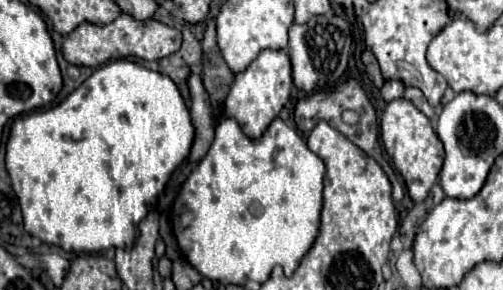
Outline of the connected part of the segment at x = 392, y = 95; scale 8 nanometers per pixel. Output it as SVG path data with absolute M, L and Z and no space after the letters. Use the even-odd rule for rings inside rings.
M387 81L381 87L381 97L385 99L385 103L391 103L393 99L401 99L403 97L403 83L401 81Z

